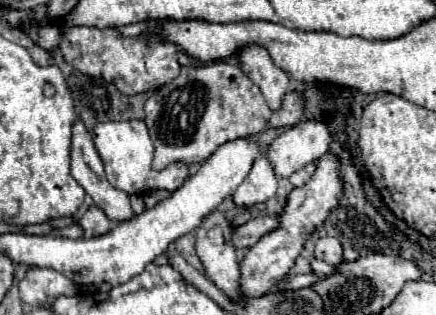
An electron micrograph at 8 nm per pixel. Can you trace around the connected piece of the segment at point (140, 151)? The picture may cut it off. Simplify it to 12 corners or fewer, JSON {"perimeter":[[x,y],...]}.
{"perimeter":[[142,120],[92,132],[108,182],[126,192],[178,190],[186,164],[152,170]]}

